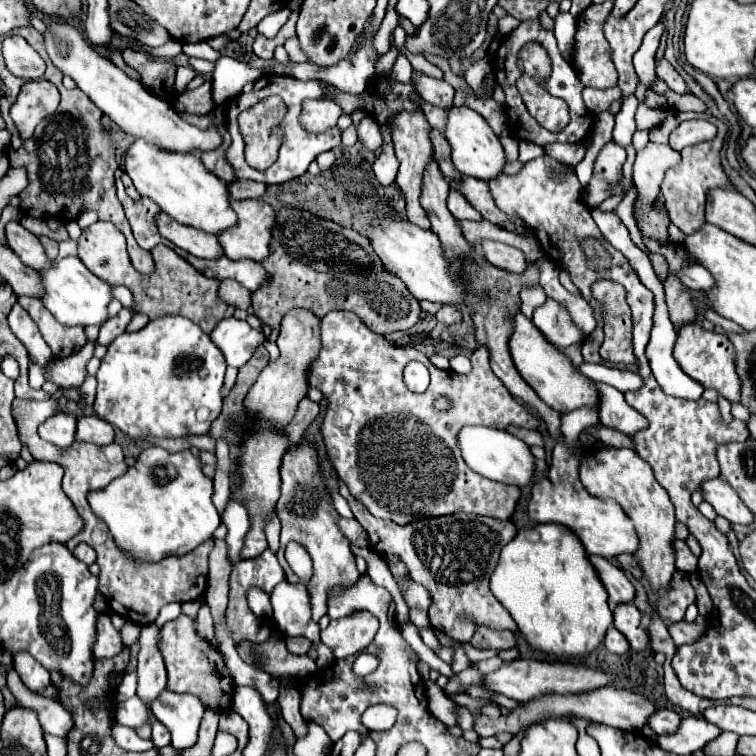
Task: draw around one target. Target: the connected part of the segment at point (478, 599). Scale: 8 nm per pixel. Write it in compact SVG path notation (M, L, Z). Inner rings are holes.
M337 479L337 483L355 519L367 531L373 551L399 557L407 565L409 575L431 591L433 603L429 607L429 619L437 631L443 631L457 641L467 641L475 633L477 625L481 623L493 629L517 631L515 621L489 589L489 577L497 565L501 549L517 533L511 521L453 513L445 517L427 517L407 525L397 525L393 521L383 521L373 517L349 493L347 485L341 479Z

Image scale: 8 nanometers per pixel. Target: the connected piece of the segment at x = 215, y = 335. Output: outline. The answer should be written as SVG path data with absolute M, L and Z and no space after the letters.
M229 317L215 325L211 331L211 341L221 349L227 365L239 369L251 359L255 347L265 341L265 335L251 329L247 321Z

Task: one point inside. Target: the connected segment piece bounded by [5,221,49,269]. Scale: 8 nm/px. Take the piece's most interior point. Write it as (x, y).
(24, 243)

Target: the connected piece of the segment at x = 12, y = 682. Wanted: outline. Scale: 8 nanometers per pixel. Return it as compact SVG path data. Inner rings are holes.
M9 669L9 673L7 673L7 687L11 689L11 693L17 697L17 701L23 707L29 707L29 709L37 711L41 727L43 727L45 733L65 737L71 731L71 713L59 701L43 699L37 693L31 693L21 683L15 669Z

